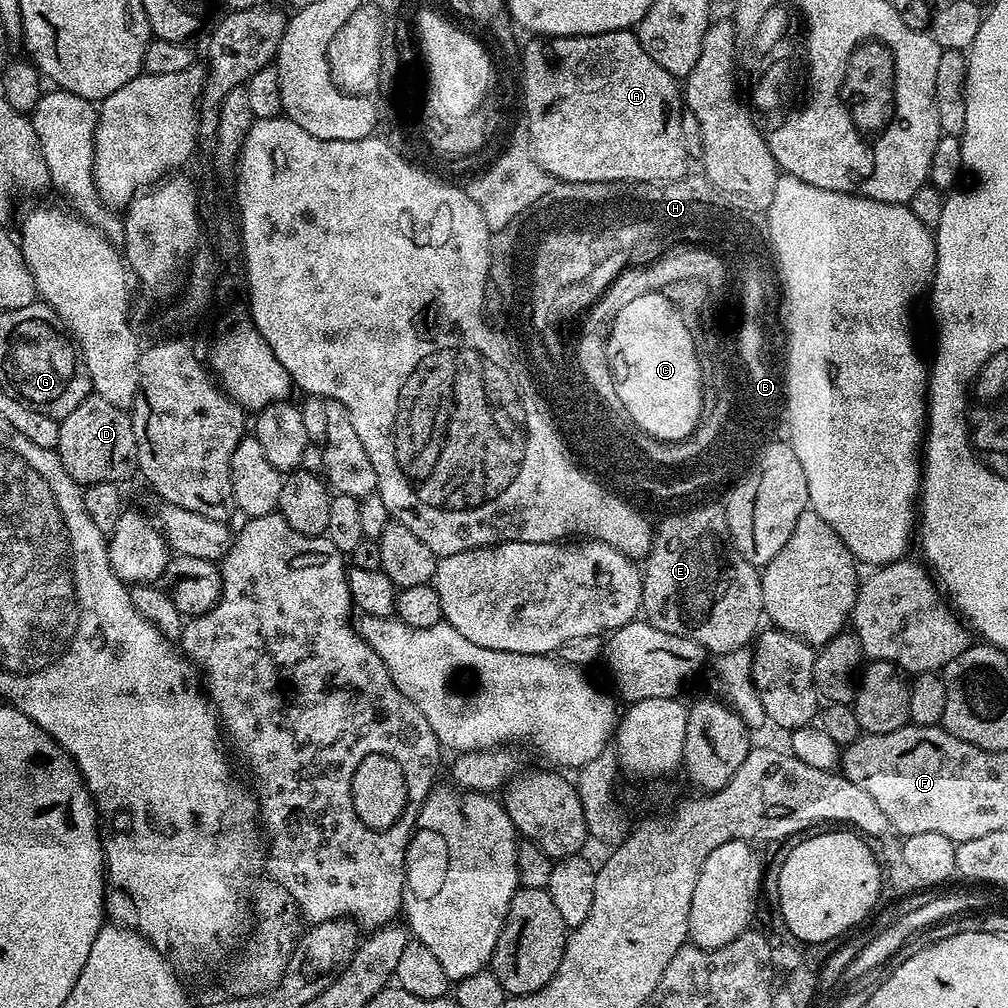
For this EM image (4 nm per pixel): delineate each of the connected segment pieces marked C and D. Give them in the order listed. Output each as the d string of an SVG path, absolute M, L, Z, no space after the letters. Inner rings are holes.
M663 291L642 294L627 306L618 310L608 333L608 361L613 380L617 386L618 397L628 404L627 413L632 412L648 432L664 436L668 441L685 441L695 433L698 410L701 410L703 389L696 373L697 359L689 331L682 326L680 310Z
M92 394L87 400L72 411L71 414L60 421L60 433L58 434L58 446L54 450L60 456L62 466L70 478L74 478L81 486L90 484L115 484L120 480L128 480L137 475L140 463L138 462L138 442L134 434L132 417L125 409L106 402L102 397Z

